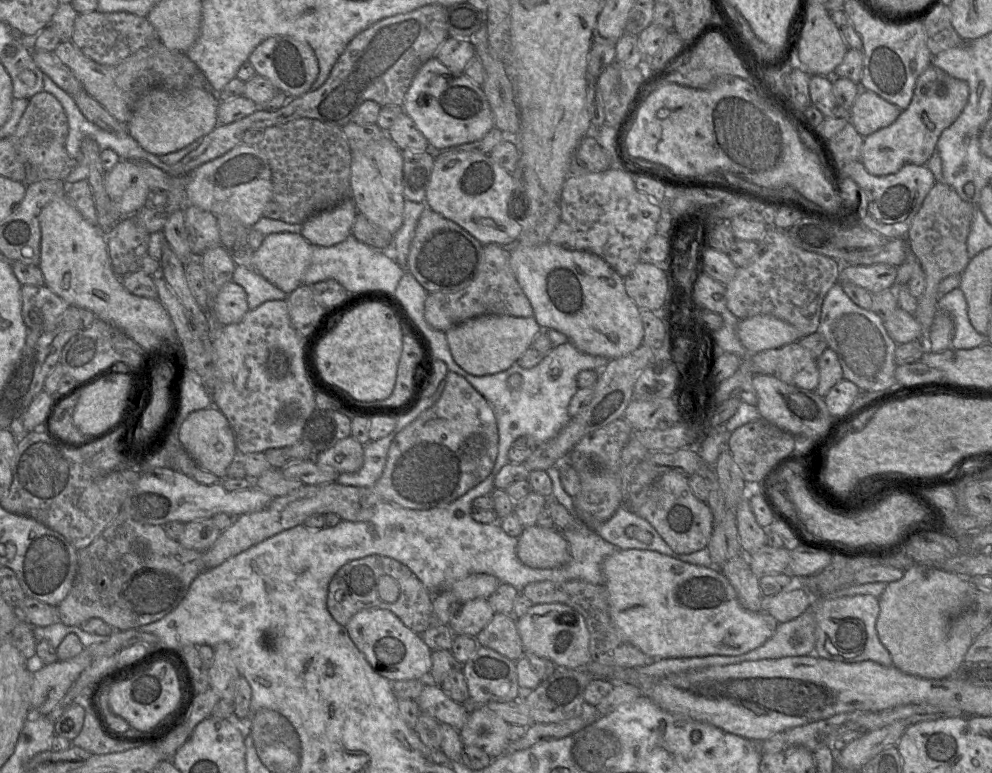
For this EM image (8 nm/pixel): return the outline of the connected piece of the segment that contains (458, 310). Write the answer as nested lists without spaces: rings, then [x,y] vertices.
[[[495,243],[484,245],[484,253],[474,280],[458,291],[438,291],[428,293],[424,315],[434,328],[446,332],[466,320],[483,315],[510,315],[533,317],[533,308],[510,266],[509,247]]]

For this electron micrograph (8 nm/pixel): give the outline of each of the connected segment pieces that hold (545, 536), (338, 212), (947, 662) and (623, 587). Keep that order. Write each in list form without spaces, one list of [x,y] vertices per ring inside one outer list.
[[[537,524],[524,528],[516,547],[518,559],[534,569],[552,569],[571,560],[570,548],[557,528],[543,528]]]
[[[351,197],[333,209],[307,219],[300,234],[312,245],[330,247],[344,241],[351,233],[358,210]]]
[[[915,564],[904,571],[904,576],[899,581],[888,583],[878,598],[880,612],[876,631],[879,640],[891,655],[892,665],[904,673],[931,680],[946,678],[957,670],[974,640],[969,632],[950,635],[950,618],[971,605],[974,589],[969,578],[921,564]]]
[[[628,549],[608,556],[602,570],[610,614],[616,627],[625,639],[654,659],[739,656],[762,646],[779,624],[766,612],[745,610],[718,568],[689,564],[655,551]]]

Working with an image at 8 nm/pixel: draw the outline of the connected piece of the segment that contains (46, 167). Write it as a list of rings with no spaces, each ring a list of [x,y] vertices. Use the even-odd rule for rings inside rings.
[[[41,91],[28,100],[13,134],[8,137],[25,169],[25,185],[42,180],[65,181],[72,172],[68,166],[71,159],[65,149],[68,121],[60,102],[51,94]]]

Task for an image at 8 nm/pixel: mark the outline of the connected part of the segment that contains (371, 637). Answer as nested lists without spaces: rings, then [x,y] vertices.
[[[370,608],[354,614],[346,625],[350,638],[371,667],[390,682],[398,680],[430,680],[432,650],[420,634],[408,628],[393,612]]]

